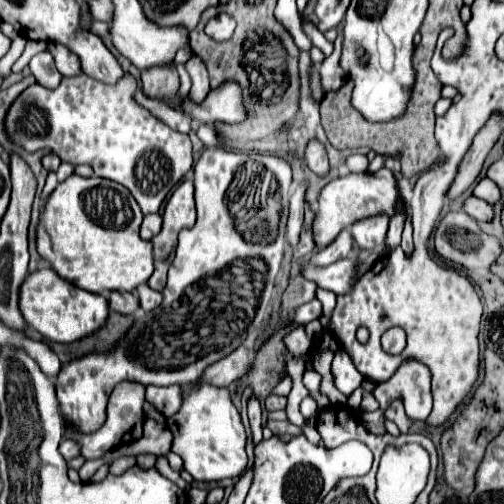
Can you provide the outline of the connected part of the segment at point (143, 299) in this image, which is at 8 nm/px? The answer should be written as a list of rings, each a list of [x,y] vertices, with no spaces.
[[[147,284],[137,286],[137,294],[139,294],[139,304],[141,304],[141,308],[143,308],[145,312],[151,312],[151,310],[157,308],[157,306],[161,304],[161,300],[163,300],[161,292],[151,290]]]

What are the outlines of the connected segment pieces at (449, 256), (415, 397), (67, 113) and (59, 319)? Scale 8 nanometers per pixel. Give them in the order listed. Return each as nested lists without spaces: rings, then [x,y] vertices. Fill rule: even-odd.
[[[461,210],[459,212],[447,212],[437,222],[435,232],[433,232],[433,238],[435,238],[435,252],[441,258],[445,258],[445,260],[451,260],[455,264],[461,264],[463,268],[489,268],[497,260],[497,256],[501,254],[501,250],[503,250],[501,240],[483,234],[479,230],[477,220],[473,220],[471,216],[467,216]]]
[[[403,362],[399,370],[375,388],[375,398],[385,410],[393,400],[403,400],[405,412],[411,420],[425,420],[431,414],[431,372],[421,362]]]
[[[85,74],[63,78],[55,90],[33,84],[9,108],[5,126],[11,140],[27,152],[47,148],[75,166],[89,164],[95,176],[123,184],[143,214],[155,214],[165,196],[191,170],[193,152],[187,134],[171,130],[133,100],[135,88],[137,82],[131,74],[115,86],[107,86]]]
[[[37,268],[25,278],[23,288],[19,288],[19,308],[25,322],[51,342],[75,342],[85,338],[101,328],[109,314],[105,296],[71,286],[71,282],[55,276],[51,268]]]

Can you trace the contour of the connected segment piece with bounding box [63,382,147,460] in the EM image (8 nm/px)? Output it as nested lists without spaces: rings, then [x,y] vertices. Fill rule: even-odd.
[[[121,382],[115,386],[115,390],[109,396],[107,418],[99,430],[95,430],[91,434],[83,434],[77,428],[73,428],[69,422],[65,422],[63,434],[67,440],[75,440],[79,444],[83,458],[87,458],[87,460],[101,458],[105,452],[113,450],[121,442],[133,442],[133,440],[139,440],[143,436],[143,424],[147,420],[147,416],[143,412],[143,404],[145,404],[145,386],[137,384],[137,382]]]

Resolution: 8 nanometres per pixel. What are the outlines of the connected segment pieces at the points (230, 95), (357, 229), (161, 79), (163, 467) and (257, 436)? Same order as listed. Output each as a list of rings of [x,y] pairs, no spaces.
[[[225,82],[221,88],[211,90],[199,106],[185,98],[183,110],[189,112],[195,120],[201,120],[203,124],[213,124],[217,120],[235,124],[245,120],[245,108],[241,106],[241,88],[235,82]]]
[[[375,214],[371,218],[359,220],[351,226],[351,234],[359,250],[371,252],[381,250],[385,246],[385,234],[387,234],[389,216],[387,214]]]
[[[153,66],[141,72],[143,92],[151,98],[175,98],[179,90],[179,74],[175,66]]]
[[[157,458],[157,462],[155,462],[155,468],[165,476],[165,478],[169,478],[171,482],[175,482],[179,488],[183,488],[183,490],[189,490],[189,484],[179,476],[179,472],[175,472],[175,470],[171,470],[171,466],[169,466],[169,462],[167,462],[167,458]]]
[[[255,398],[249,400],[249,424],[251,424],[251,434],[253,434],[253,444],[259,444],[263,440],[263,422],[261,422],[261,408]]]

